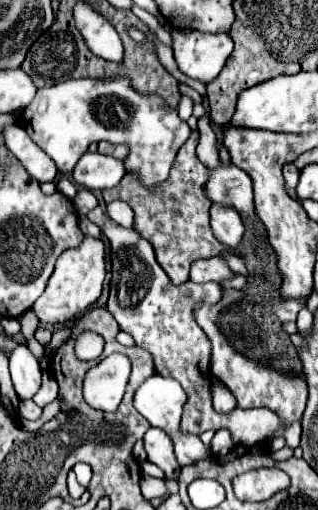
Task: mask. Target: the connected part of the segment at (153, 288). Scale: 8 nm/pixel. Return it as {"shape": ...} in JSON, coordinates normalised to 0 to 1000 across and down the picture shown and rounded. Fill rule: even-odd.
{"shape":[[[302,404],[289,416],[277,416],[277,431],[321,447],[321,455],[346,467],[346,482],[352,482],[352,553],[346,553],[346,584],[340,584],[340,596],[333,596],[340,612],[365,624],[377,643],[428,667],[428,678],[465,686],[484,698],[491,729],[509,733],[509,737],[553,741],[579,757],[579,765],[591,769],[591,788],[579,796],[566,843],[585,847],[585,851],[635,851],[648,843],[708,839],[723,843],[739,875],[752,873],[755,867],[761,871],[799,871],[799,867],[836,867],[836,863],[849,867],[874,855],[893,855],[912,878],[937,878],[937,871],[943,871],[943,831],[937,827],[925,827],[899,839],[899,835],[887,835],[887,827],[868,812],[855,812],[849,804],[830,804],[830,800],[761,804],[745,798],[720,812],[689,812],[670,800],[667,773],[660,773],[660,667],[642,655],[642,647],[616,635],[616,627],[604,620],[604,604],[629,592],[660,592],[660,596],[686,592],[692,561],[673,557],[673,553],[616,557],[616,553],[597,553],[597,549],[572,561],[547,561],[535,553],[528,537],[491,514],[472,475],[459,475],[428,451],[365,439],[358,431],[340,427],[340,420],[314,404]]]}

